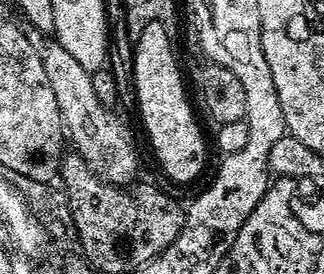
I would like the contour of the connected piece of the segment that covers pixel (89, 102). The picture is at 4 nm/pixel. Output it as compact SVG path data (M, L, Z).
M22 16L22 23L16 23L18 31L22 31L22 35L29 40L30 45L37 52L40 59L42 59L43 70L46 73L46 79L50 82L50 87L53 88L54 99L58 100L58 107L60 113L61 124L64 130L72 139L72 147L75 152L80 154L83 162L86 163L87 169L90 170L96 178L102 179L108 185L118 185L121 187L127 186L135 173L138 165L138 153L132 139L132 135L127 125L116 115L109 106L101 103L98 95L94 92L93 79L91 72L88 72L82 65L80 65L71 54L66 52L66 49L60 45L57 40L35 27L34 24L28 22L24 23Z

